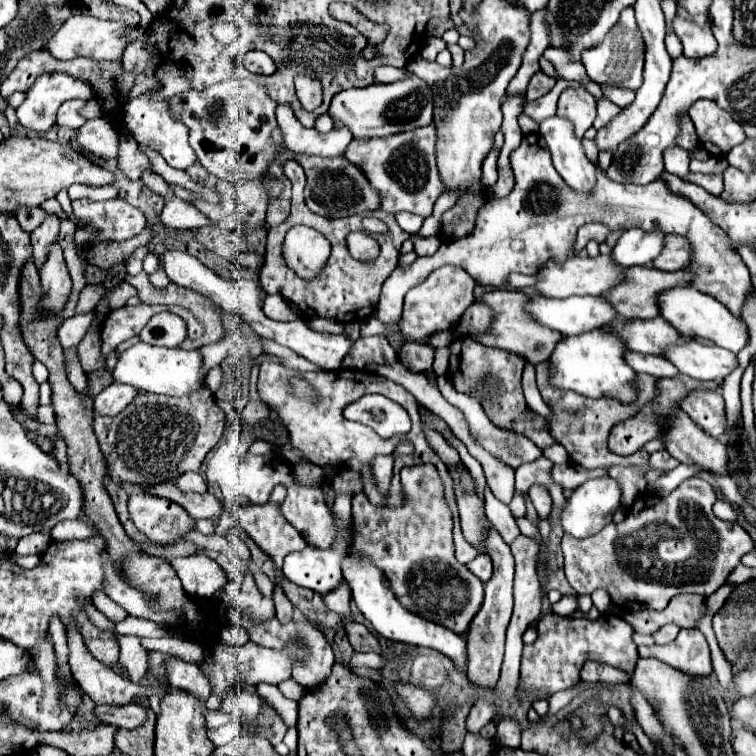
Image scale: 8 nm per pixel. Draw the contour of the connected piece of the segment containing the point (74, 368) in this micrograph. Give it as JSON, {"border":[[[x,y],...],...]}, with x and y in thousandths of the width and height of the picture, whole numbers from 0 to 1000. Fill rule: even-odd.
{"border":[[[93,460],[85,466],[85,474],[87,474],[87,492],[90,492],[90,503],[95,511],[103,513],[103,519],[114,519],[114,495],[111,489],[106,487],[103,476],[98,474],[101,468],[101,460]]]}

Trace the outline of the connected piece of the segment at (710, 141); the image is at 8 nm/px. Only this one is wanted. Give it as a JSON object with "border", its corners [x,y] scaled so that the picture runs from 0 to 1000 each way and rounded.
{"border":[[[921,132],[910,153],[921,167],[926,193],[942,206],[960,206],[966,196],[987,185],[981,167],[942,132]]]}

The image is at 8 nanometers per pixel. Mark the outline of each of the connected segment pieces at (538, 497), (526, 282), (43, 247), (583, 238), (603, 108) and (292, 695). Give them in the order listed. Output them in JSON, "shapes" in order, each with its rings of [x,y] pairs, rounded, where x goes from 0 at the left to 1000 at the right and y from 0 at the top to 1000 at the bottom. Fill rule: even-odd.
{"shapes":[[[[706,640],[701,648],[698,648],[698,656],[704,659],[709,675],[712,675],[712,683],[714,685],[725,685],[728,675],[730,675],[730,661],[728,661],[728,653],[722,648],[722,643],[714,643],[714,640]]],[[[677,362],[675,368],[672,368],[672,376],[669,376],[672,381],[685,381],[685,384],[690,384],[690,381],[698,381],[698,378],[706,378],[706,365],[693,365],[693,362]]],[[[66,283],[66,286],[42,307],[42,325],[45,325],[45,349],[48,349],[48,354],[53,354],[53,352],[61,347],[63,325],[71,323],[71,317],[77,315],[77,302],[79,302],[77,286]]],[[[786,294],[786,296],[775,296],[765,304],[762,310],[762,333],[767,333],[780,317],[788,317],[791,323],[796,323],[802,317],[802,312],[807,310],[810,304],[794,294]]],[[[802,130],[791,132],[791,153],[786,159],[786,169],[788,172],[799,169],[812,153],[817,153],[817,148],[823,148],[823,143],[817,143],[815,138],[810,138],[807,132],[802,132]]],[[[386,897],[378,899],[378,902],[373,902],[373,905],[368,905],[368,910],[384,926],[399,926],[399,921],[402,921],[402,910],[394,902],[389,902]]]]}

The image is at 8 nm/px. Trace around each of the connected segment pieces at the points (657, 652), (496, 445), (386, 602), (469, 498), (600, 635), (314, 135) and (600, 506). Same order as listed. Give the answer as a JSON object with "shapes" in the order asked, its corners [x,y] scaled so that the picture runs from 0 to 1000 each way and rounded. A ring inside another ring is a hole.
{"shapes":[[[[899,833],[897,844],[884,854],[847,854],[849,865],[865,868],[907,892],[915,894],[939,894],[942,876],[939,876],[939,857],[926,833]]],[[[582,497],[582,500],[577,500],[577,508],[579,508],[585,524],[587,524],[595,534],[601,534],[603,540],[608,540],[608,542],[614,545],[614,550],[616,550],[616,556],[619,556],[619,561],[622,561],[622,569],[624,569],[624,574],[635,582],[635,587],[638,587],[646,598],[651,598],[653,603],[659,603],[667,614],[672,614],[672,616],[677,616],[677,619],[685,619],[688,614],[705,611],[717,603],[717,595],[714,595],[709,587],[704,587],[698,579],[690,579],[690,577],[685,577],[685,574],[680,574],[680,571],[656,566],[656,563],[646,556],[646,550],[640,548],[638,537],[635,537],[627,526],[622,526],[622,524],[608,521],[608,519],[601,516],[601,511],[595,508],[595,497]]],[[[463,709],[460,730],[452,738],[452,759],[466,778],[466,791],[471,796],[471,802],[492,823],[492,828],[497,831],[497,836],[503,841],[521,847],[521,849],[534,849],[534,852],[548,852],[548,854],[579,860],[601,876],[603,886],[608,886],[608,889],[616,886],[616,844],[593,833],[593,831],[585,831],[582,825],[571,825],[571,823],[540,810],[537,804],[532,804],[532,799],[524,794],[521,783],[516,780],[516,772],[508,765],[508,759],[497,749],[492,749],[489,743],[476,741],[471,733],[466,733],[466,709]]],[[[593,619],[593,624],[598,627],[598,635],[601,635],[601,651],[603,651],[603,664],[608,675],[611,704],[616,714],[635,733],[646,733],[635,717],[638,714],[638,688],[643,688],[643,677],[640,677],[640,661],[632,656],[630,638],[622,624],[616,624],[616,630],[606,630],[601,619]]],[[[725,812],[712,823],[712,844],[704,854],[693,854],[690,884],[688,884],[688,910],[701,915],[733,918],[749,913],[767,902],[767,886],[775,873],[788,873],[823,884],[831,892],[839,889],[844,862],[836,847],[836,828],[815,812],[796,812],[791,820],[778,817],[746,817],[738,812]]],[[[368,140],[365,156],[376,177],[378,196],[386,196],[386,201],[394,201],[394,204],[429,206],[429,209],[452,206],[466,185],[458,169],[437,172],[434,177],[423,177],[415,169],[402,169],[381,140]]],[[[796,630],[796,632],[772,638],[767,646],[757,651],[757,656],[751,659],[749,675],[741,680],[746,704],[757,706],[759,712],[778,712],[778,709],[791,706],[804,690],[810,690],[812,677],[820,672],[820,661],[823,661],[823,646],[812,632]]]]}

